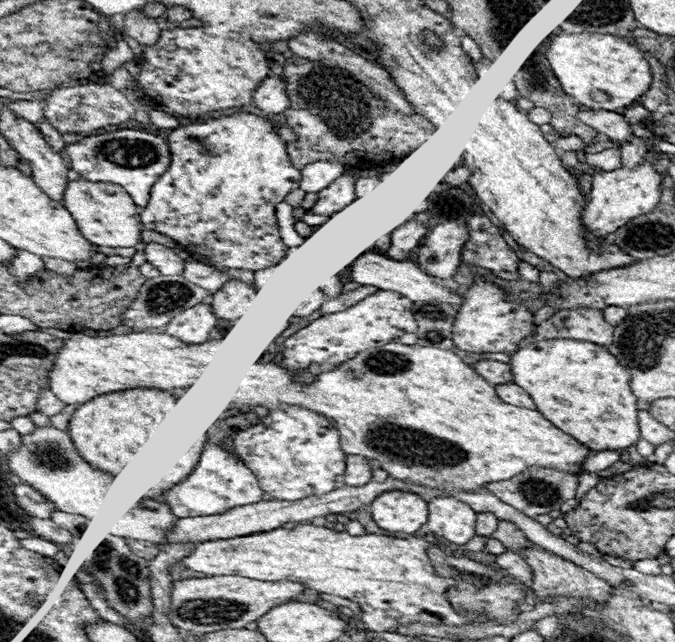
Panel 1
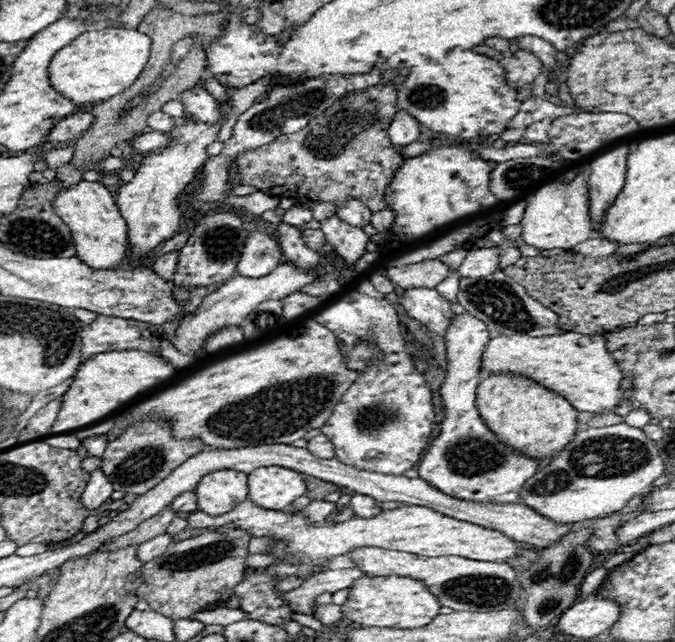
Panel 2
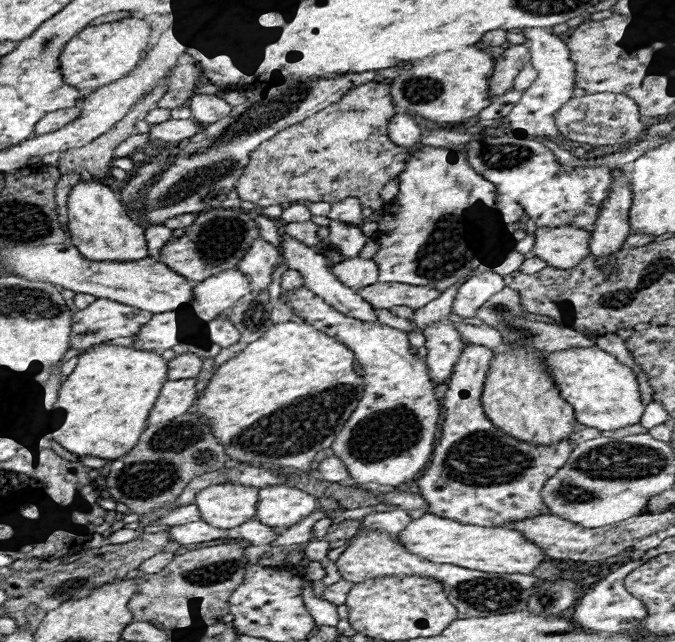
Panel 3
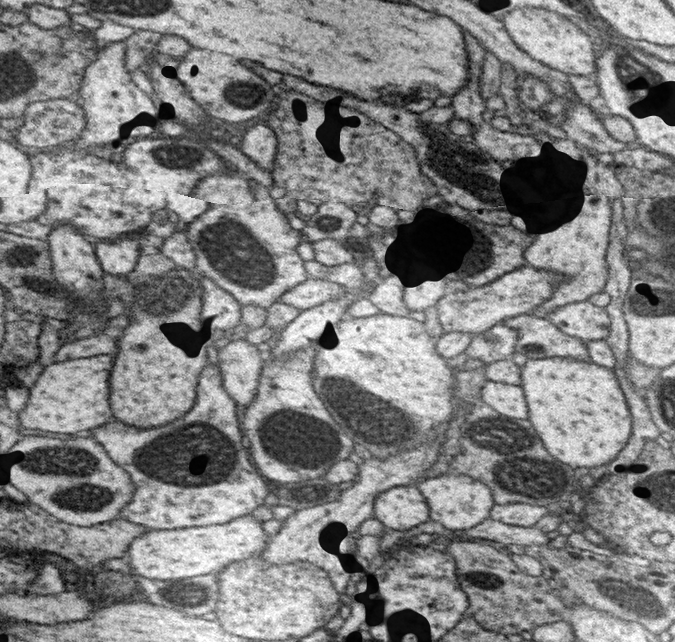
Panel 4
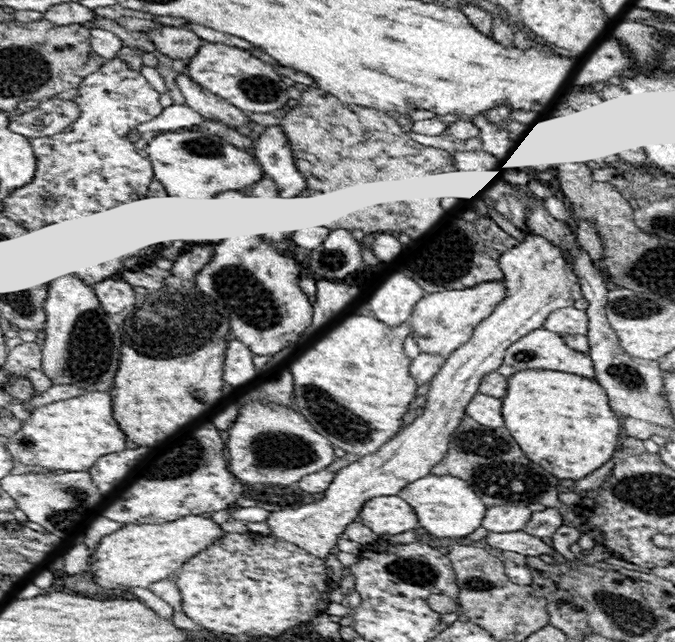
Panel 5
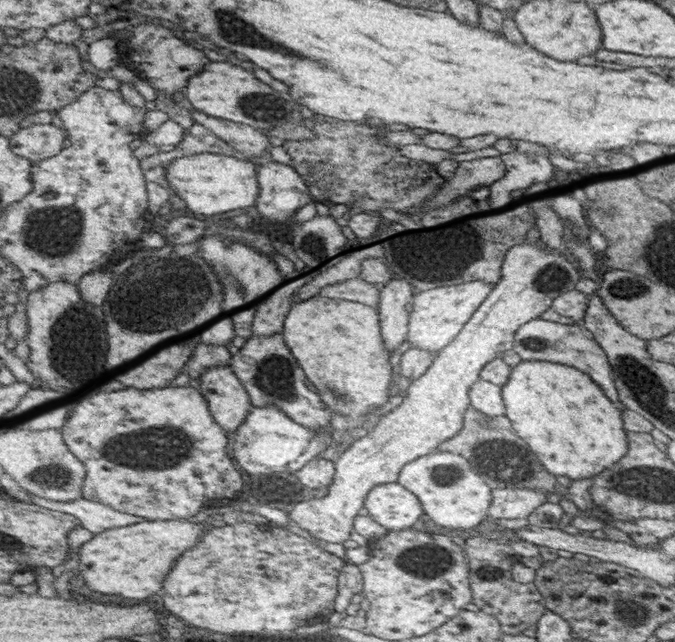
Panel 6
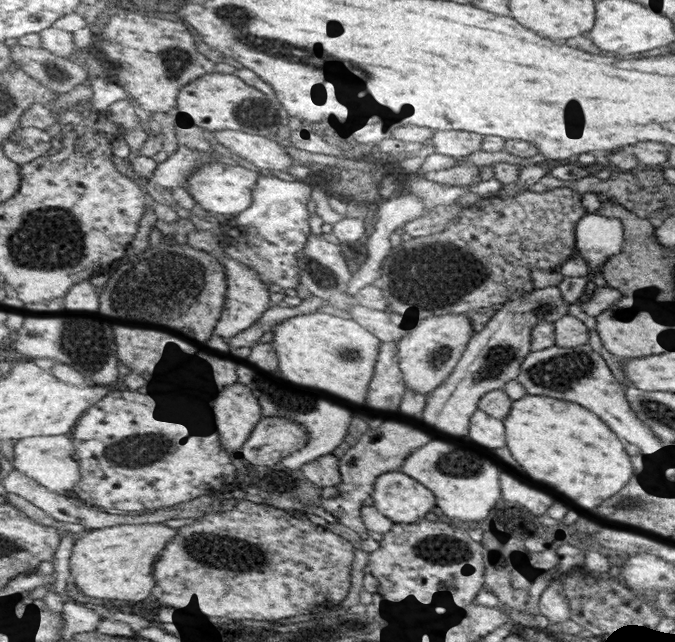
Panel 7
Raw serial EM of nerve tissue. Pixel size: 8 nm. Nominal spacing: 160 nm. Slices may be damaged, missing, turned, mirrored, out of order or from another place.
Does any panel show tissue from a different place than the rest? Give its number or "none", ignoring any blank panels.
none

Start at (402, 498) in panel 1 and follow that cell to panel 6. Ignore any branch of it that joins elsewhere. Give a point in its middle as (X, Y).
(394, 507)

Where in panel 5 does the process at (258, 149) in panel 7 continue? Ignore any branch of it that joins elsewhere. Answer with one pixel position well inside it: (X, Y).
(215, 108)

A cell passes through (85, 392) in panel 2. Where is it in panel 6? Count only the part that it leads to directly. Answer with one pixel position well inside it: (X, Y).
(560, 412)

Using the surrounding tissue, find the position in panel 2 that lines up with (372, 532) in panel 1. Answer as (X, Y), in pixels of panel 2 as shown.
(308, 506)

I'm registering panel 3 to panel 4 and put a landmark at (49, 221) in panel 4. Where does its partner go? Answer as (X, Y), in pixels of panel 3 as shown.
(634, 222)

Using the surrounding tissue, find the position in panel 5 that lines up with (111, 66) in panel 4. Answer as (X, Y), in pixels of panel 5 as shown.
(122, 56)

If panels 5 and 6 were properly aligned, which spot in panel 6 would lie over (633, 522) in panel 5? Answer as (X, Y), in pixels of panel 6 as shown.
(634, 512)

